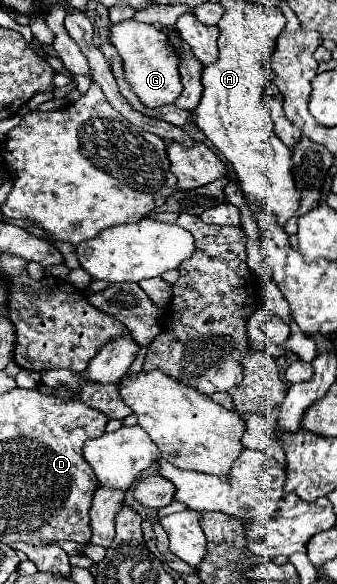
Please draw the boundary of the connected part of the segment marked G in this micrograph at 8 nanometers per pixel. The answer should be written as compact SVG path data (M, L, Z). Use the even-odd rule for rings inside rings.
M136 19L120 21L110 27L110 41L122 57L126 79L144 107L156 109L162 105L170 105L180 97L182 83L178 73L178 55L162 29Z

